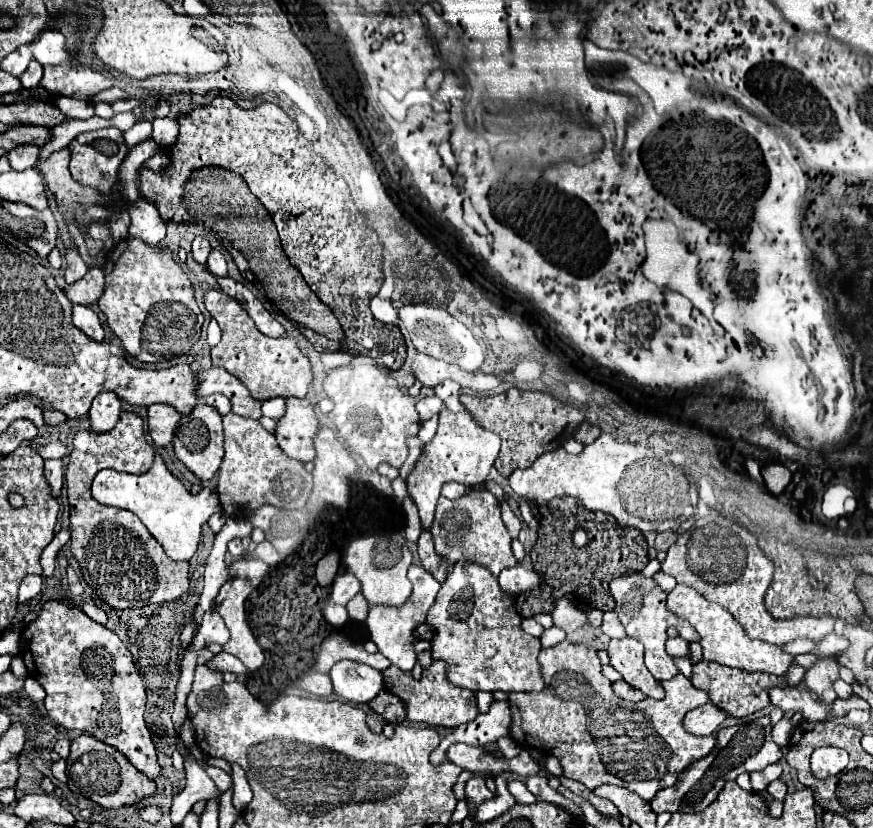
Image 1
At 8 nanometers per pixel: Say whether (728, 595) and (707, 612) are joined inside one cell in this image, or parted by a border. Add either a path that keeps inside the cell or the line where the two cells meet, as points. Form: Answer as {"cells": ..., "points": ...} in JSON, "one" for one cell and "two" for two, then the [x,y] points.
{"cells":"two","points":[[677,584],[685,584],[692,587],[698,594],[707,598],[710,602],[723,606],[732,614],[736,622],[740,623],[748,638],[760,640]]}

